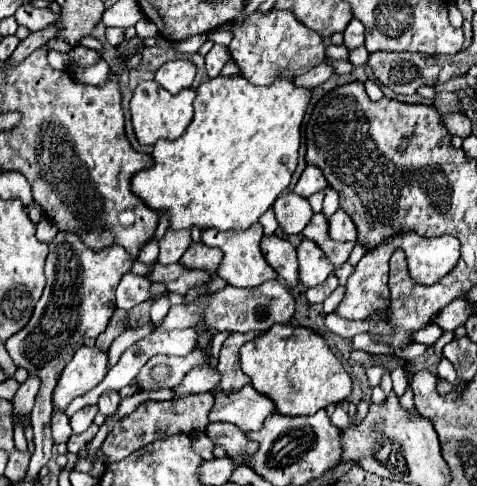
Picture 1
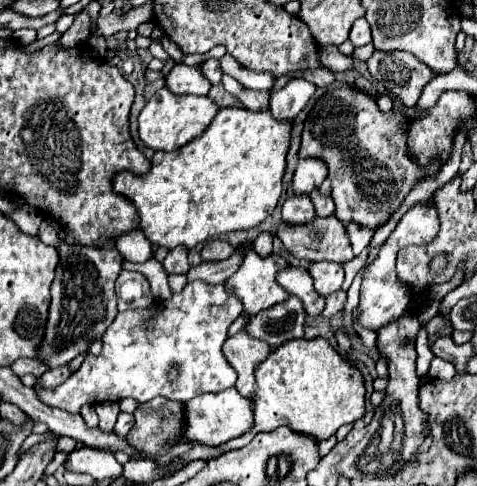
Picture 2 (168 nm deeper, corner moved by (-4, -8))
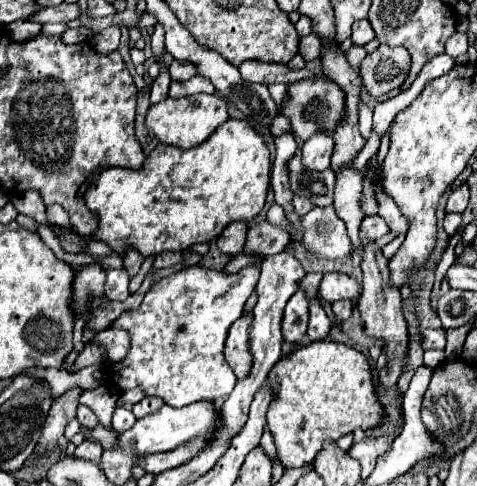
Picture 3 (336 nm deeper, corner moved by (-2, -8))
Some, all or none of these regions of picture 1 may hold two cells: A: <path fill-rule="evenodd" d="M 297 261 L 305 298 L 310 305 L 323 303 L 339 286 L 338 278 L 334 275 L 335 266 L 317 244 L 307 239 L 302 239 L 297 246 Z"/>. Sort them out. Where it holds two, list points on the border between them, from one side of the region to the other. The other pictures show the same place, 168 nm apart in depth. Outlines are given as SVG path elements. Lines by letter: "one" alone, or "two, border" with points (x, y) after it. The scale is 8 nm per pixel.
A: two, border (333, 275), (319, 283), (305, 289)

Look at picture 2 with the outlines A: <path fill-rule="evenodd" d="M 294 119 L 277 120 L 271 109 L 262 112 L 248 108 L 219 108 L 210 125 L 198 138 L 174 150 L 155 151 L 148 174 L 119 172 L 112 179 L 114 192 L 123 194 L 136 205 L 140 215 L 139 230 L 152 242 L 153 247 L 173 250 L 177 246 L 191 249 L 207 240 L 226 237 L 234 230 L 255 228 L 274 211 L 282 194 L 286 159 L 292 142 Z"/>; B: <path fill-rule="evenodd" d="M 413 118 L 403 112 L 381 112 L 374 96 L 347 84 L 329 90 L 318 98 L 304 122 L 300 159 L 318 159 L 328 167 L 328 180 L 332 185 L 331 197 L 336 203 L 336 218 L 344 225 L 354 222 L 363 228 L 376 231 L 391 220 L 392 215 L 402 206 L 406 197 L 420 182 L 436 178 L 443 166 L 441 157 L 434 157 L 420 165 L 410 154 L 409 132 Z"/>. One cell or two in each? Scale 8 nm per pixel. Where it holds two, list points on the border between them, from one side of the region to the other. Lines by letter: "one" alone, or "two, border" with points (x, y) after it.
A: one
B: one

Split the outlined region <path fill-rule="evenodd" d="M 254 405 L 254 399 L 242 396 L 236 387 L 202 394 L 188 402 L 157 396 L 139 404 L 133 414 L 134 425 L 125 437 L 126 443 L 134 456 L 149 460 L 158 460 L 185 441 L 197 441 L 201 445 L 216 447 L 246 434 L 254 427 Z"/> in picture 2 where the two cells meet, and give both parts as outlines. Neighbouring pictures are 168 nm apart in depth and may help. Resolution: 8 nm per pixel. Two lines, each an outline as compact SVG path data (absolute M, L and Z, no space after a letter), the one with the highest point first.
M236 387L216 393L196 396L186 404L185 441L197 441L201 445L218 446L246 434L254 427L254 405L252 397L244 397Z
M157 396L146 403L140 403L134 412L135 420L132 429L128 431L125 439L132 449L132 454L140 458L158 460L160 456L168 454L170 450L185 442L186 431L186 404Z

